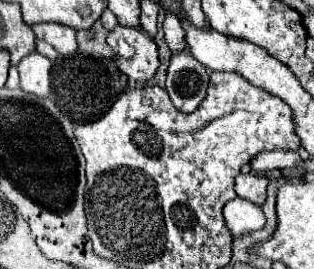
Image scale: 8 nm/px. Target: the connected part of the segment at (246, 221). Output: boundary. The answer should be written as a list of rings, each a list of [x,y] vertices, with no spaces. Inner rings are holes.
[[[236,197],[224,205],[224,219],[226,219],[226,225],[230,227],[234,239],[240,237],[242,233],[262,229],[266,223],[262,209],[240,197]]]

